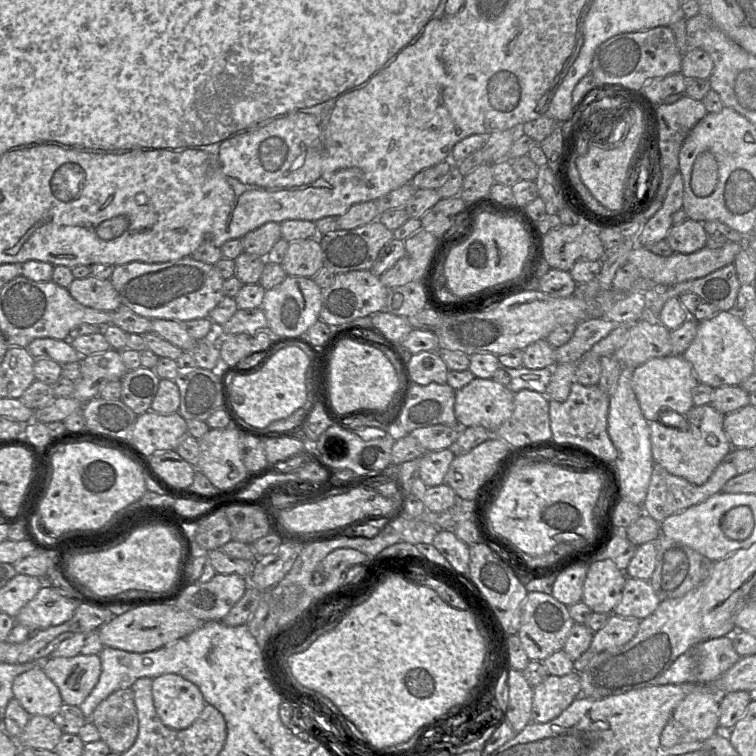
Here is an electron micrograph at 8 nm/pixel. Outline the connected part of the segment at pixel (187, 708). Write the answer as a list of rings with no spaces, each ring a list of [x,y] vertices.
[[[163,674],[152,682],[156,712],[162,723],[171,729],[189,727],[205,708],[200,689],[178,674]]]

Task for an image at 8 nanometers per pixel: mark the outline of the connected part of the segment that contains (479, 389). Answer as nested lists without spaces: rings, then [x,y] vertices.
[[[474,378],[456,391],[454,413],[461,428],[482,426],[492,432],[512,414],[514,393],[493,379]]]

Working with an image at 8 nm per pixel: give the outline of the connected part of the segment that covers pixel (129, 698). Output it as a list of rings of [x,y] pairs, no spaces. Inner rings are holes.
[[[132,688],[115,691],[95,708],[90,719],[109,749],[122,754],[138,735],[138,716]]]

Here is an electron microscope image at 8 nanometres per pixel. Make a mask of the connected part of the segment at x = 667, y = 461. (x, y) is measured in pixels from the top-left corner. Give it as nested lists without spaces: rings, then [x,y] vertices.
[[[703,405],[694,406],[688,412],[687,430],[668,427],[658,421],[649,422],[654,464],[692,484],[706,483],[721,461],[733,450],[723,429],[725,416],[712,405]]]

